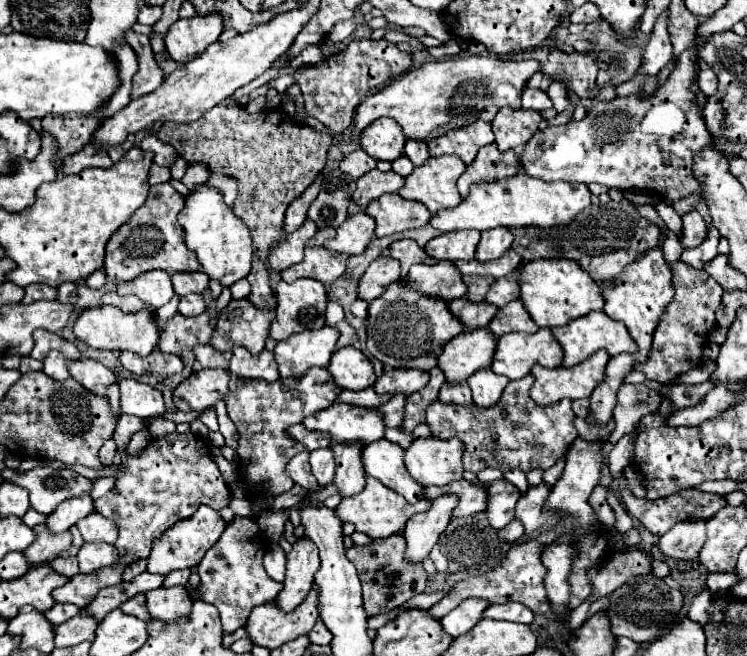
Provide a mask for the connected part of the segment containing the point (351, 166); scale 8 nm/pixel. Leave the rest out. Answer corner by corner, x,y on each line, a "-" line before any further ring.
353,151
349,153
343,161
341,161
341,171
349,173
353,179
365,175
367,171
375,169
375,159
371,155
367,155
365,151

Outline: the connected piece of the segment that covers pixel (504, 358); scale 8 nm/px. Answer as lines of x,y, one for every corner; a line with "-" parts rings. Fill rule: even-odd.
539,329
537,333
509,333
497,339
495,357
491,369
497,375
509,379
525,377
533,365
559,367
563,351
555,341
551,329

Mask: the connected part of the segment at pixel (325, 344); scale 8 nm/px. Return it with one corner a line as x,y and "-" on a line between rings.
321,327
295,333
287,341
279,341
273,353
281,379
303,377
311,367
327,367
333,351
337,349
337,339
337,329

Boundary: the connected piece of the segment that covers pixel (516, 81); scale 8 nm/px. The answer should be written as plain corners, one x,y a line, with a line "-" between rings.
463,55
443,61
423,63
419,69
411,69
401,79
391,81
381,91
363,101
353,115
351,139
359,137
367,125
379,117
395,119
407,139
431,141
447,131
461,129
477,119
491,123
499,109
521,107
521,91
525,81
539,71
537,61
501,61
487,55

